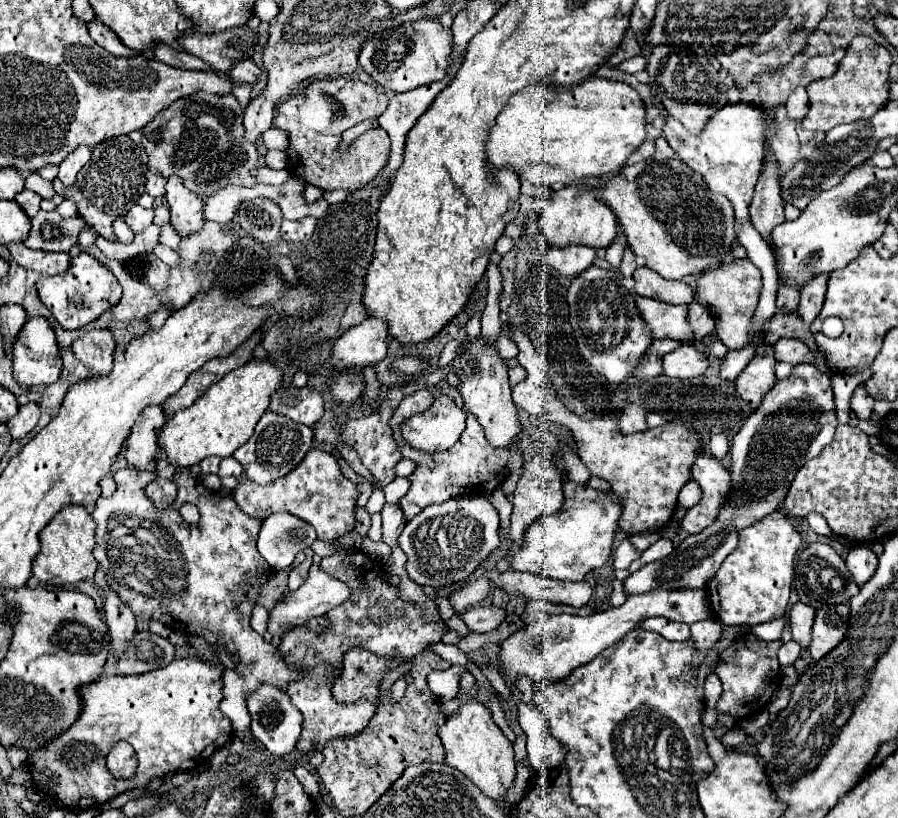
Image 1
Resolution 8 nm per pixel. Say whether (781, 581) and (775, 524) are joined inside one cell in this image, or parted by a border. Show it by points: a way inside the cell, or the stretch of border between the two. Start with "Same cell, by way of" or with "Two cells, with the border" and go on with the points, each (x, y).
Same cell, by way of (783, 538)

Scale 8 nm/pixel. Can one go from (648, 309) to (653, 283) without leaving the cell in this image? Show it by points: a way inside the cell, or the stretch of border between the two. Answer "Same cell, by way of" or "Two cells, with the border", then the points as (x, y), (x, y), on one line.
Two cells, with the border (634, 291), (639, 296), (646, 296), (647, 298), (652, 298), (655, 300), (662, 300), (667, 304), (688, 305)

